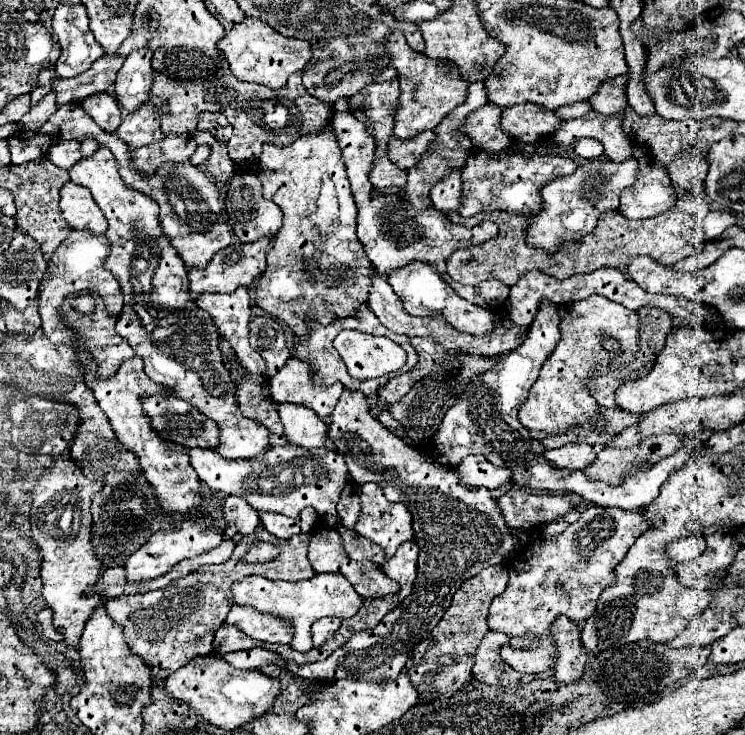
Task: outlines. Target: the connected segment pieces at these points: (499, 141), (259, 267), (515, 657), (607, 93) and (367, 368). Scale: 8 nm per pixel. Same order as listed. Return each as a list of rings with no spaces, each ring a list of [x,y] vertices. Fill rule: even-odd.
[[[487,103],[479,111],[467,115],[461,131],[469,133],[473,147],[483,151],[501,151],[511,143],[511,139],[499,129],[499,115],[501,109],[493,103]]]
[[[233,237],[231,245],[219,251],[203,271],[189,269],[191,297],[197,299],[199,293],[231,293],[241,285],[251,285],[251,281],[265,271],[265,255],[271,243],[273,243],[271,237],[261,237],[253,243],[241,243],[237,237]]]
[[[589,507],[581,513],[575,525],[569,525],[561,535],[537,541],[529,551],[515,555],[507,563],[507,589],[493,599],[489,607],[489,629],[509,637],[533,635],[531,649],[503,647],[501,659],[519,673],[543,673],[553,665],[555,647],[551,643],[549,625],[555,617],[565,615],[573,621],[583,621],[595,611],[595,603],[605,587],[615,583],[613,569],[623,561],[635,539],[653,523],[643,511]]]
[[[627,74],[607,79],[607,81],[601,83],[597,93],[591,95],[591,99],[587,99],[587,103],[593,107],[593,111],[603,113],[603,115],[619,113],[621,109],[627,107],[627,99],[625,99],[627,81]]]
[[[341,331],[335,339],[335,349],[347,363],[353,379],[375,379],[397,373],[407,355],[401,345],[387,337],[375,337],[359,331]]]

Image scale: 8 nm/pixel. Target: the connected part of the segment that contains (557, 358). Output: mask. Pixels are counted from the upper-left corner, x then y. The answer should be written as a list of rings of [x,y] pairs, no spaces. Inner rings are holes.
[[[591,295],[583,301],[575,301],[559,307],[559,317],[561,317],[559,323],[561,339],[553,349],[553,353],[545,359],[539,377],[529,391],[527,401],[519,409],[519,421],[527,429],[539,429],[545,431],[547,435],[563,433],[577,423],[585,423],[597,417],[599,405],[589,395],[587,387],[583,385],[583,379],[597,367],[609,367],[613,365],[613,361],[617,365],[619,361],[623,361],[621,357],[625,357],[625,365],[627,365],[629,361],[633,361],[639,343],[637,313],[601,295]],[[603,335],[613,337],[623,347],[623,353],[613,353],[603,349],[601,345]]]

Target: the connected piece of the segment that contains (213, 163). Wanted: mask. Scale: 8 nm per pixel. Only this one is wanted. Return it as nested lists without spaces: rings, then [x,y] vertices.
[[[215,141],[211,145],[211,157],[207,159],[207,171],[215,177],[215,181],[227,179],[227,175],[233,171],[233,161],[227,157],[227,145]]]

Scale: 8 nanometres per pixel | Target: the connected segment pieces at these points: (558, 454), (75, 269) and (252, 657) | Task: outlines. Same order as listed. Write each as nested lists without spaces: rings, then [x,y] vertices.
[[[567,443],[559,449],[545,451],[545,459],[549,459],[557,467],[567,467],[567,469],[585,469],[591,465],[597,455],[591,445],[587,443]]]
[[[75,229],[65,237],[59,249],[51,255],[47,273],[39,287],[39,315],[43,321],[41,329],[53,343],[69,343],[71,339],[75,339],[75,335],[71,335],[71,329],[63,325],[57,313],[57,307],[73,291],[97,291],[103,297],[109,315],[119,315],[119,311],[123,309],[123,293],[119,281],[107,269],[103,269],[107,255],[109,255],[109,243],[105,235],[91,235],[89,231],[75,231]]]
[[[249,649],[249,651],[235,651],[235,653],[223,653],[219,655],[225,663],[233,665],[235,669],[257,669],[271,663],[273,651],[267,649]]]

